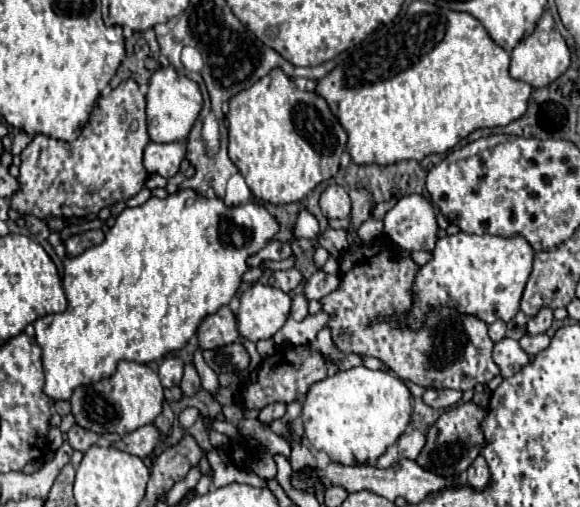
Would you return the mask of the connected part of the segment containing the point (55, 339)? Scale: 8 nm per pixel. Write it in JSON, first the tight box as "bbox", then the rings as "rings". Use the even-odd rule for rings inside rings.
{"bbox":[34,190,278,402],"rings":[[[194,190],[176,192],[176,194],[170,194],[164,200],[152,196],[142,206],[124,208],[120,212],[120,216],[116,218],[114,226],[108,230],[106,240],[100,246],[92,246],[84,254],[80,254],[76,258],[68,258],[64,262],[64,278],[62,278],[62,284],[64,284],[68,308],[62,314],[48,314],[48,316],[42,316],[42,318],[38,318],[34,322],[34,330],[36,330],[34,332],[34,338],[36,338],[38,346],[42,348],[42,362],[44,362],[44,374],[46,374],[46,384],[44,384],[46,396],[50,400],[54,400],[54,402],[56,400],[70,400],[72,392],[78,386],[88,386],[90,382],[98,382],[102,378],[110,378],[114,374],[116,364],[120,360],[132,360],[132,362],[148,364],[148,362],[154,362],[154,360],[164,358],[170,352],[180,350],[196,334],[200,322],[206,316],[214,314],[220,306],[228,304],[234,298],[234,294],[236,294],[236,290],[240,286],[242,274],[248,270],[246,258],[252,256],[252,254],[256,254],[260,248],[264,248],[274,238],[276,232],[278,232],[278,222],[276,222],[274,216],[268,214],[268,210],[264,206],[250,202],[250,204],[244,204],[244,206],[228,208],[228,206],[224,206],[224,202],[220,198],[204,198],[204,196],[198,196]]]}

